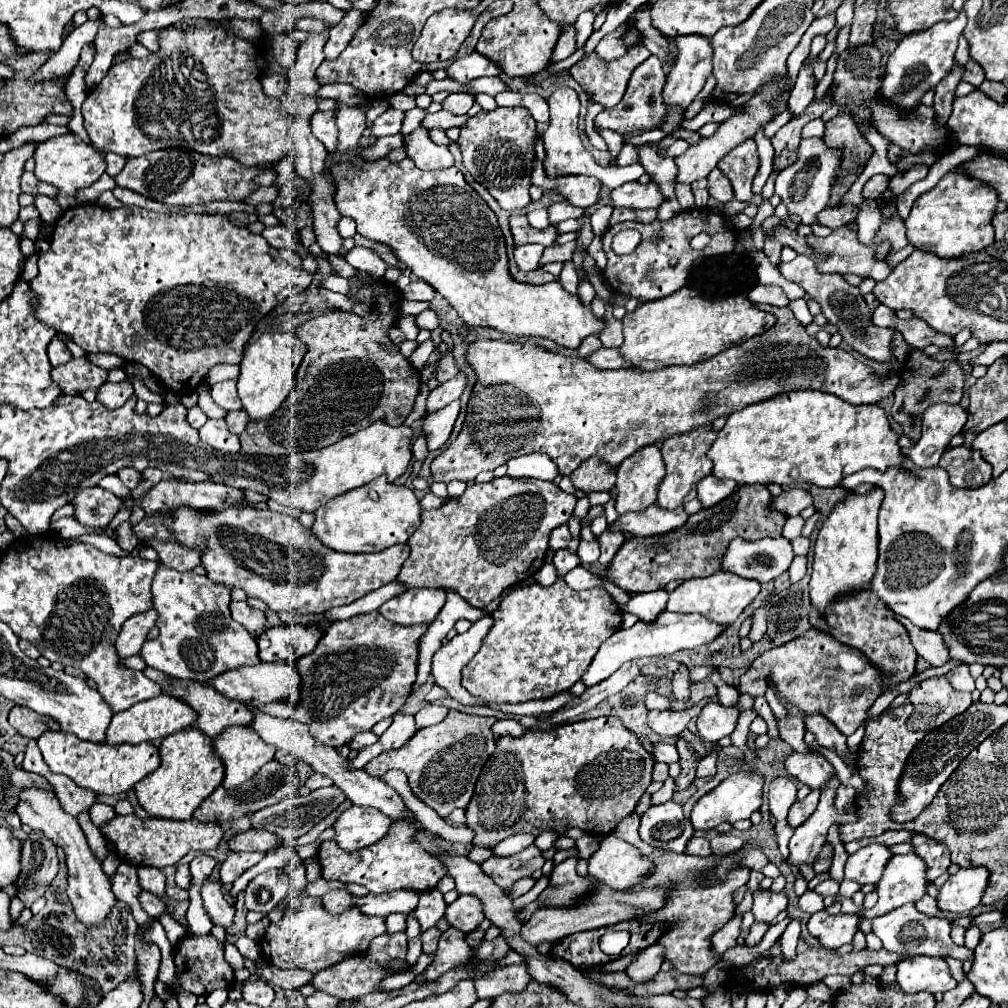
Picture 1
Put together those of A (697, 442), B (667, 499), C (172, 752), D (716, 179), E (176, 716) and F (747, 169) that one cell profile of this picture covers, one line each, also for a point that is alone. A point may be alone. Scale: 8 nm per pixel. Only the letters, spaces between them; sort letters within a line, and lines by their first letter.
A B
C
D
E
F

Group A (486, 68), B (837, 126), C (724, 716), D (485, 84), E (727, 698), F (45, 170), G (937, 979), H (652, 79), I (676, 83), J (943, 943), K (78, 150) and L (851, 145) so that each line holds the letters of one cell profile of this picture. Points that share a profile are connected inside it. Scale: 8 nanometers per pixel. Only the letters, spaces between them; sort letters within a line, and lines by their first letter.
A
B L
C
D
E
F K
G
H
I
J

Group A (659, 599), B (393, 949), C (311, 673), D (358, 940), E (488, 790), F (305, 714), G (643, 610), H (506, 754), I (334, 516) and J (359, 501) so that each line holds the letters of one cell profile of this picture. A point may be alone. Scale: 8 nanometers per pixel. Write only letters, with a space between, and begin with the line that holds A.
A G
B
C F
D
E H
I J

